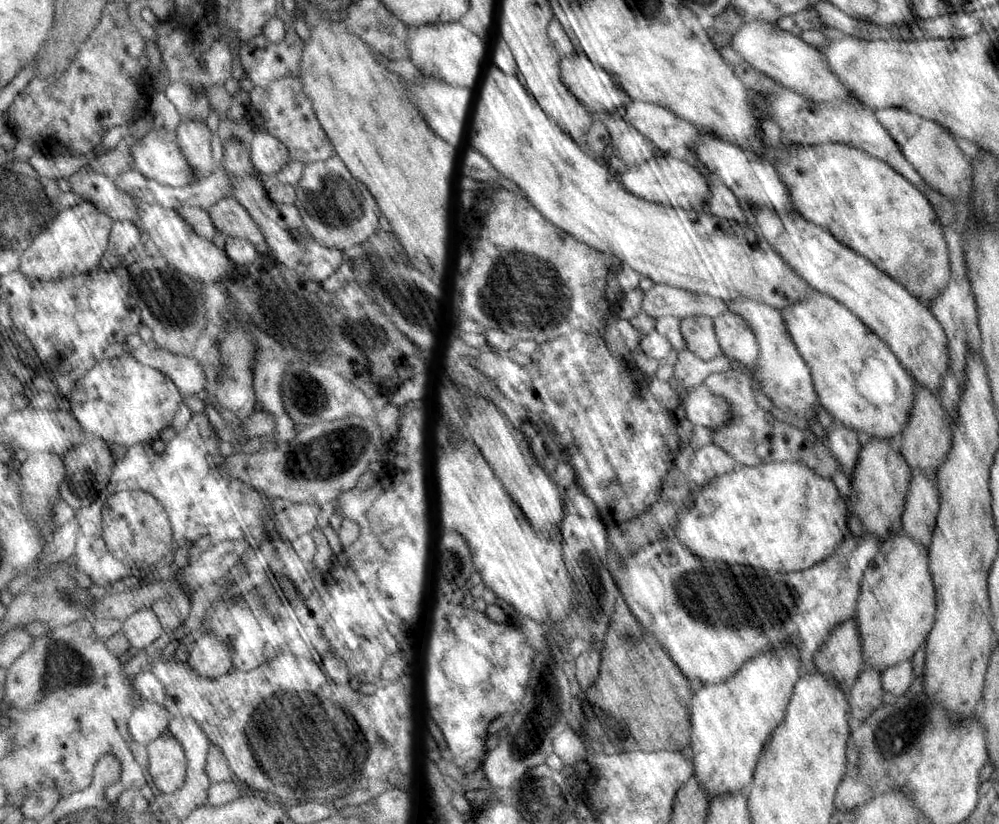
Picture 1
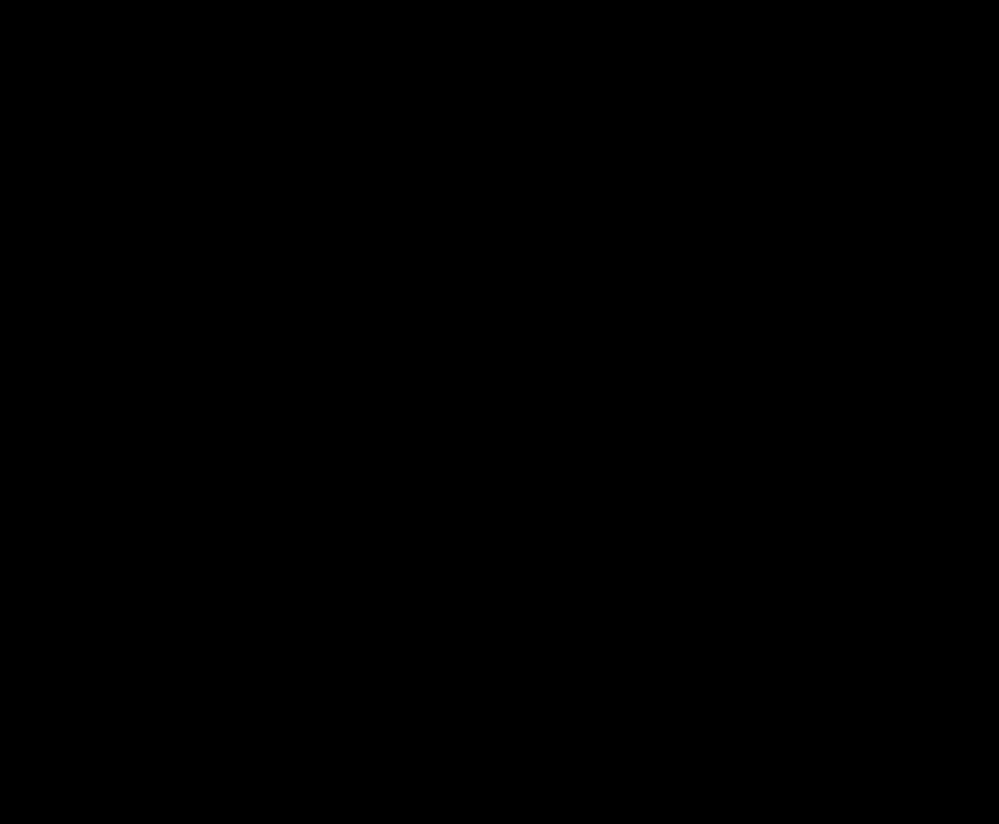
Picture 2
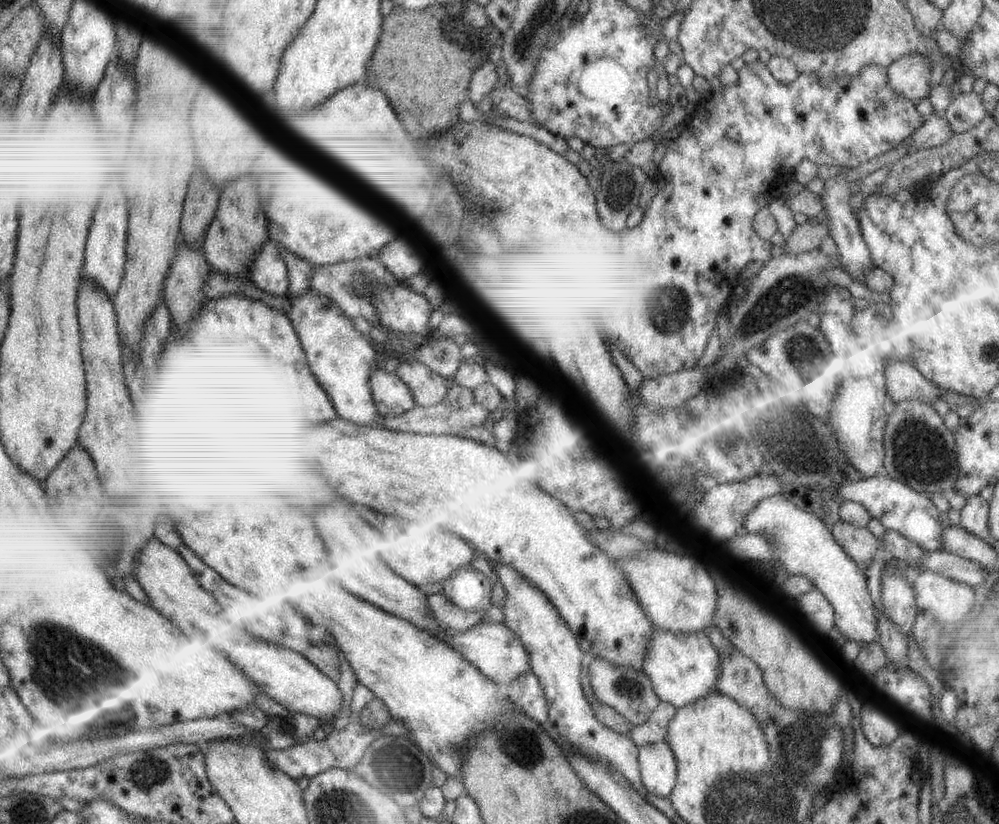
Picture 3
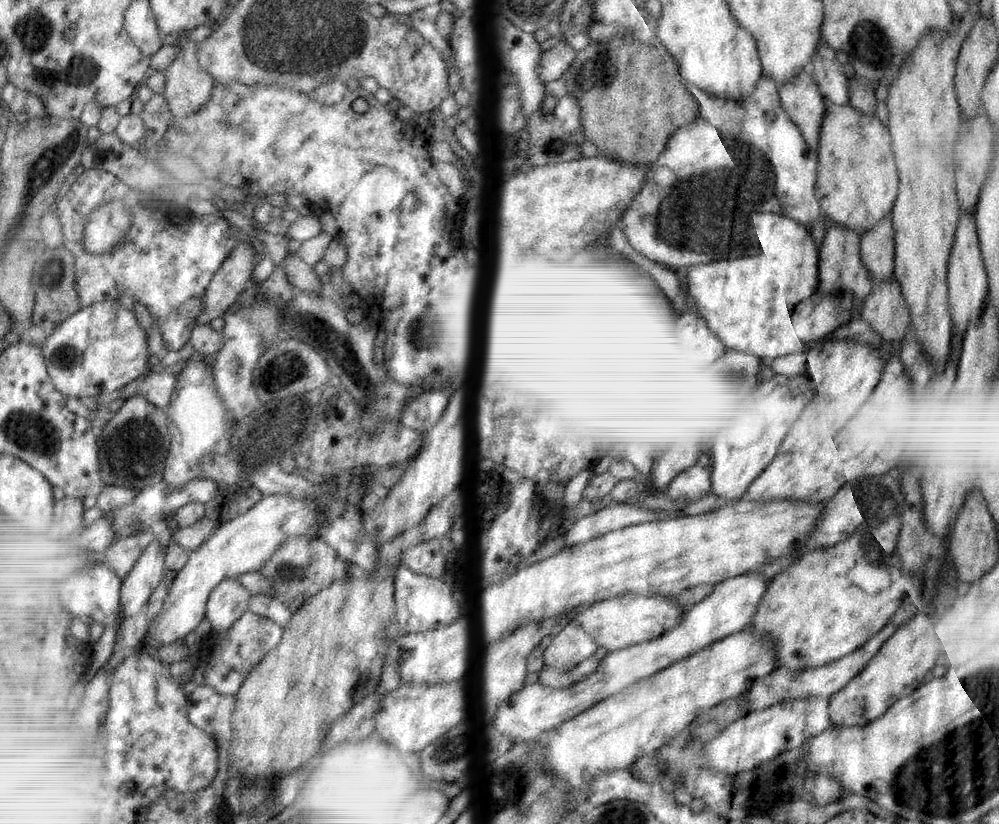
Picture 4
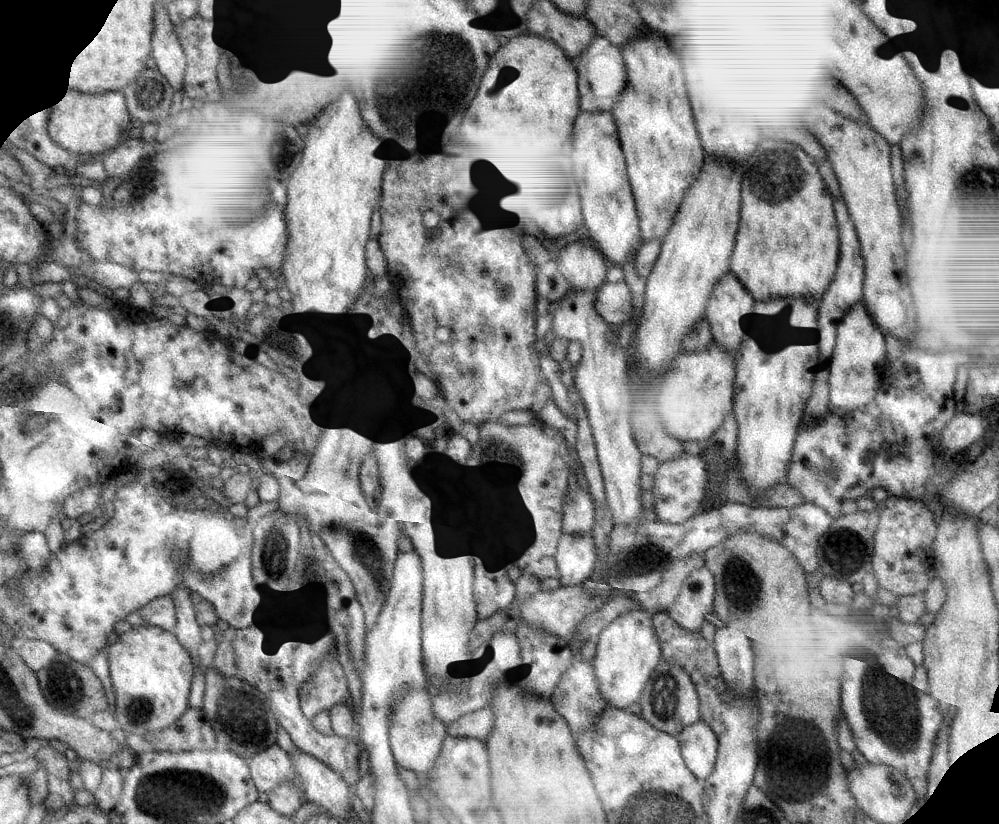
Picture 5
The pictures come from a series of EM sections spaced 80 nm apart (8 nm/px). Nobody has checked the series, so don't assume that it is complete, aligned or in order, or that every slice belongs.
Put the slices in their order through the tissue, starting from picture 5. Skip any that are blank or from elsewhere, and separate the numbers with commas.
5, 4, 3, 1

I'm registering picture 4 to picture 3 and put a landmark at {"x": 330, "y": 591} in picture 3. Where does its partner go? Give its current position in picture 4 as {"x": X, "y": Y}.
{"x": 706, "y": 663}

